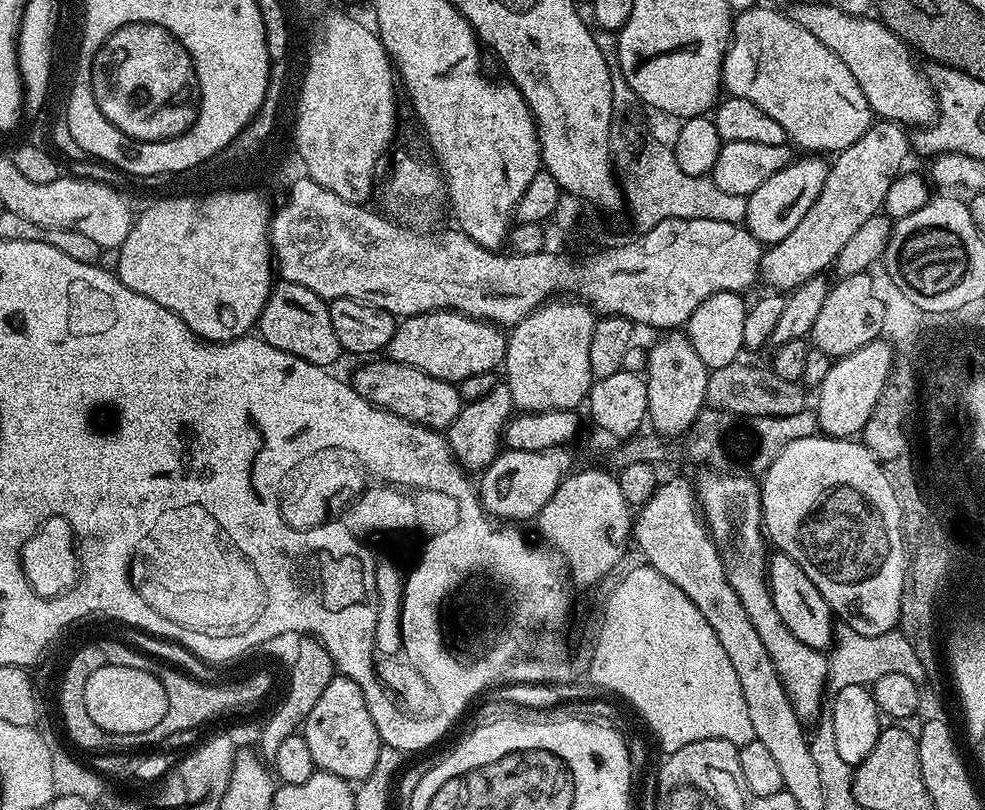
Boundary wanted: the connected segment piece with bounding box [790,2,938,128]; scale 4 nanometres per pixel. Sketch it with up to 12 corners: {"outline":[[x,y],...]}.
{"outline":[[832,2],[790,19],[834,50],[879,119],[937,119],[936,93],[883,20]]}

